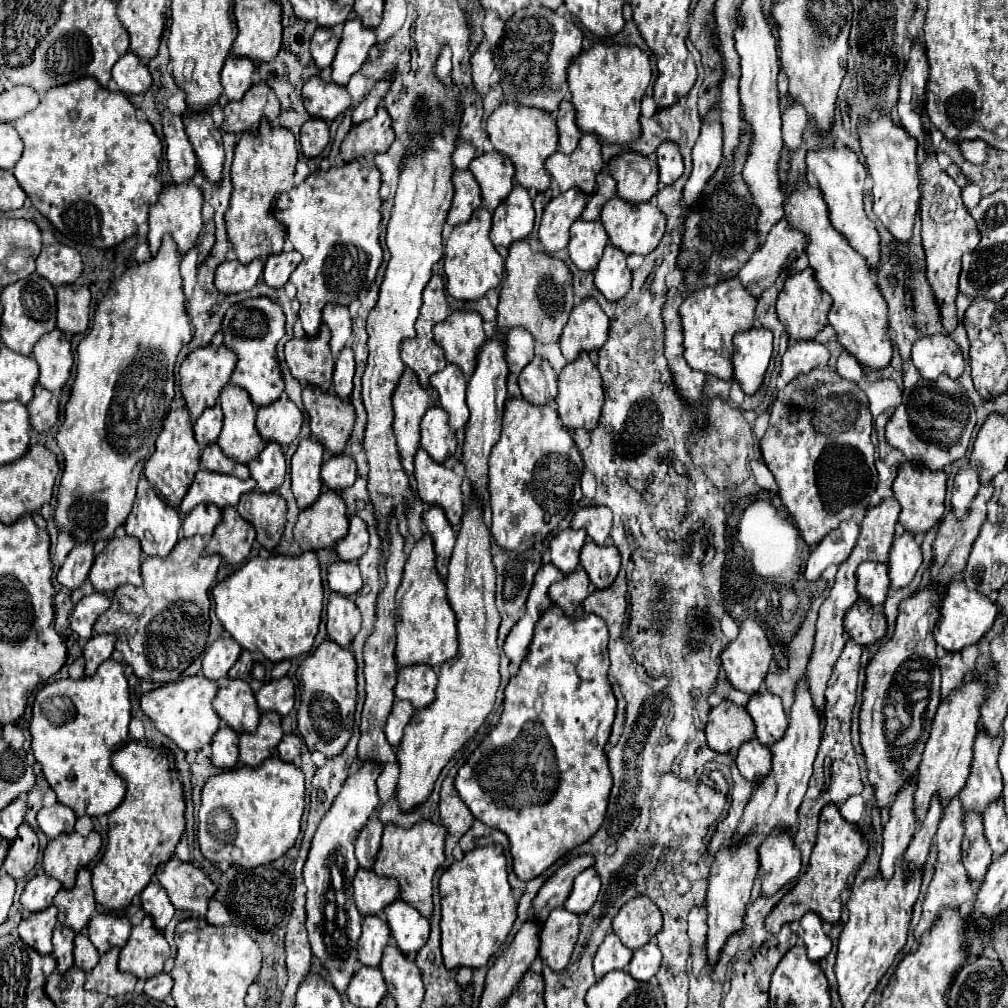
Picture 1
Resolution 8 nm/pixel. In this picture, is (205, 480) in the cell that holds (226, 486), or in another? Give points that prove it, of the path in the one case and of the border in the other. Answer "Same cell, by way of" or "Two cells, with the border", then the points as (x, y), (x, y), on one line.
Same cell, by way of (227, 484)

